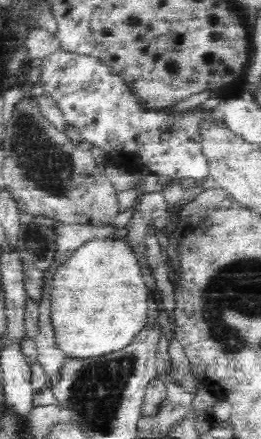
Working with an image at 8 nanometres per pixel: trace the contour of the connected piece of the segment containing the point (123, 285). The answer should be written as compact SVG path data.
M96 238L83 243L56 271L51 293L51 324L57 348L70 359L90 359L120 351L148 317L148 288L125 239Z

